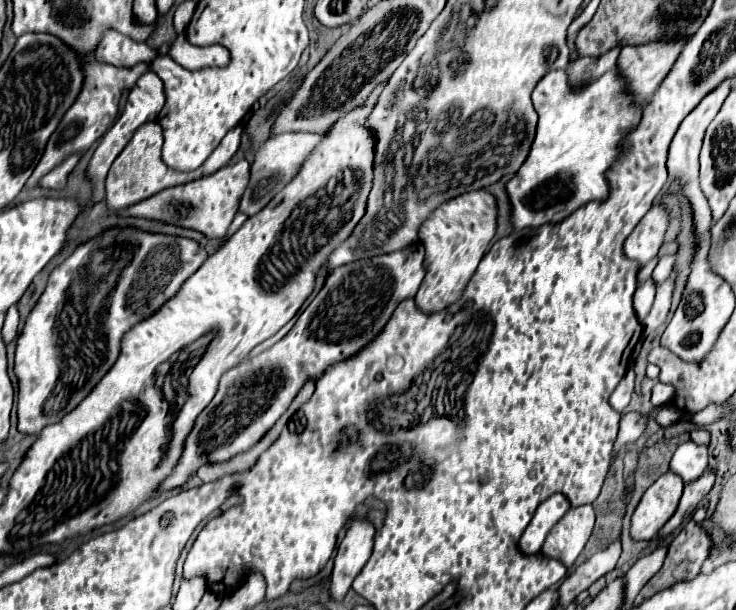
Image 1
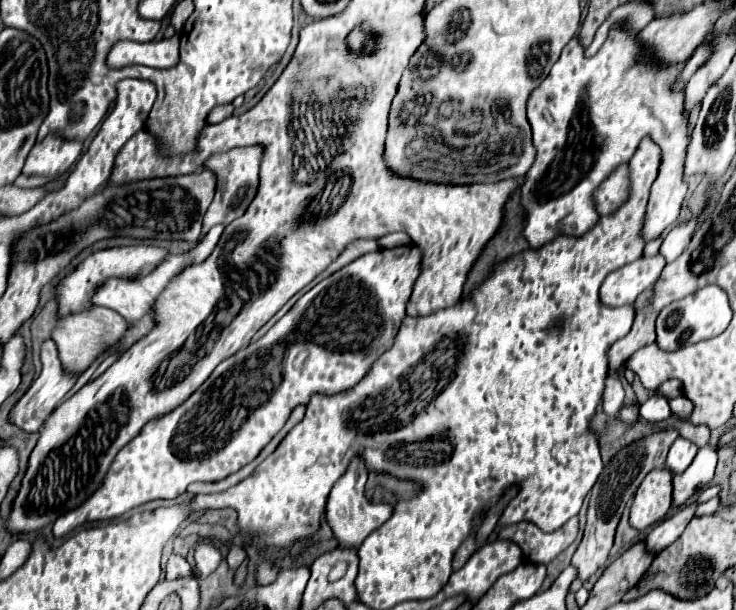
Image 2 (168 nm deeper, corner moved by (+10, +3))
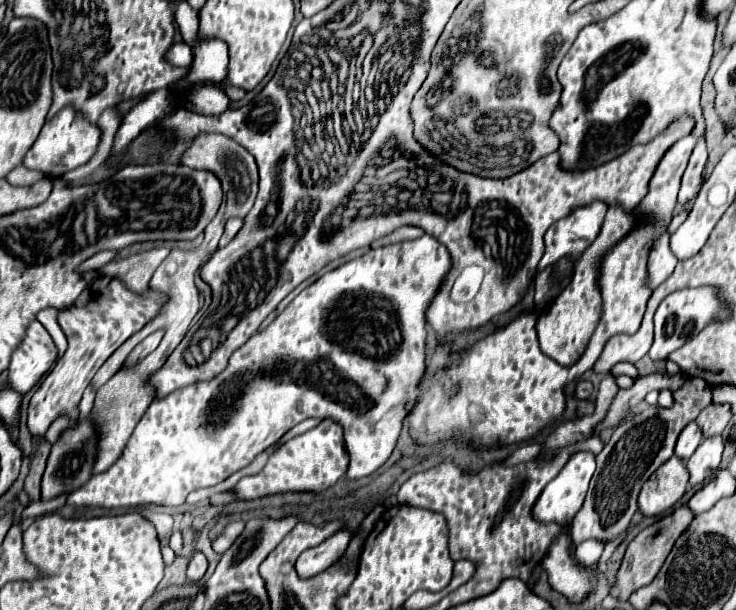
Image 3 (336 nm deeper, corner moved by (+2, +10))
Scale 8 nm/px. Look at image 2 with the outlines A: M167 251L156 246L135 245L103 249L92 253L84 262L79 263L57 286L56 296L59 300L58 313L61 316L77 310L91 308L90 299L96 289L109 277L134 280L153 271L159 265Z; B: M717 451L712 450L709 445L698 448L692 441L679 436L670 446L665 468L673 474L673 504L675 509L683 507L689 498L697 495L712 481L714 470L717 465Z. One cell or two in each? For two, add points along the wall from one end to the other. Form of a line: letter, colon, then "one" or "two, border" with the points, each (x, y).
A: one
B: two, border (699, 448), (691, 463), (682, 471), (673, 474)

